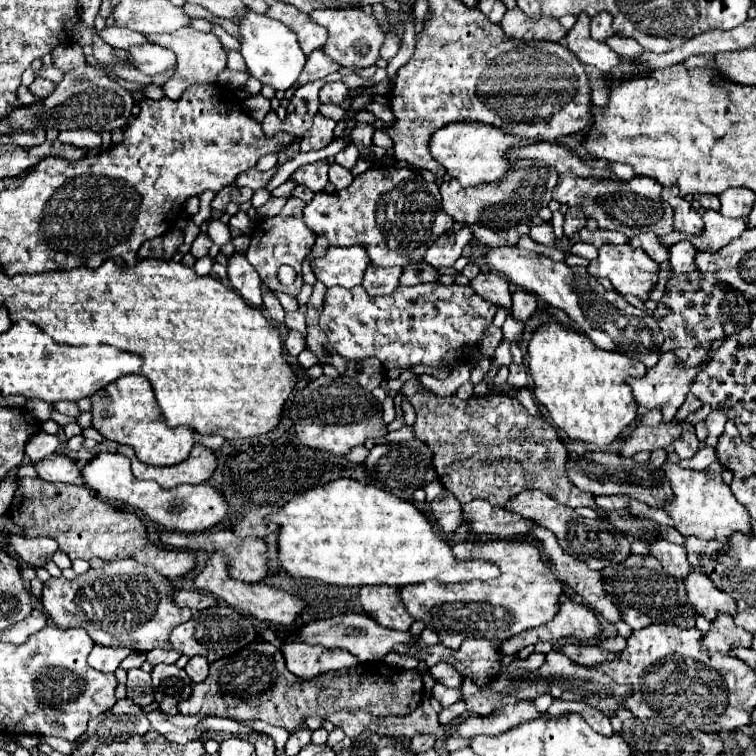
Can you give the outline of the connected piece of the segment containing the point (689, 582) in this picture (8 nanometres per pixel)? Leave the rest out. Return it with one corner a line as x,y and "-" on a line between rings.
696,571
696,575
692,575
692,579
686,579
684,583
688,591
688,603
692,603
696,607
696,613
704,615
706,619
716,619
720,611
730,615
736,613
736,601
724,591
718,591
708,575

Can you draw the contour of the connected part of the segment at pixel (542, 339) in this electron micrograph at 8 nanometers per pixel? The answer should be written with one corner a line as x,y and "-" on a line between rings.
548,321
534,331
528,355
536,399
548,409
552,421
570,439
594,443
600,449
606,449
610,443
620,439
624,429
634,425
638,405
626,379
640,377
636,375
642,371
638,361
604,351
586,335
564,329
554,321

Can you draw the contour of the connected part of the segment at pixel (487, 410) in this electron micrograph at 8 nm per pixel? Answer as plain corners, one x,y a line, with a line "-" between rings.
412,379
402,387
404,397
416,409
414,431
420,441
424,441
434,453
434,467
440,483
452,491
460,503
470,503
474,499
484,499
492,505
504,505
512,495
526,489
540,489
552,495
558,503
572,509
590,507
600,517
608,519
614,529
628,537
654,541
658,539
660,527
650,519
628,521
616,511
604,511
596,505
592,493
580,491
570,483
566,461
568,451
558,439
554,427
544,421
542,415
528,415
528,411
510,395
490,395
490,397
470,397
460,401
456,395
438,397
430,391
420,391
420,381

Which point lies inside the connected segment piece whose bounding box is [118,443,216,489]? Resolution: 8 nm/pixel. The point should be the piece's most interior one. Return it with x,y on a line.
199,467

